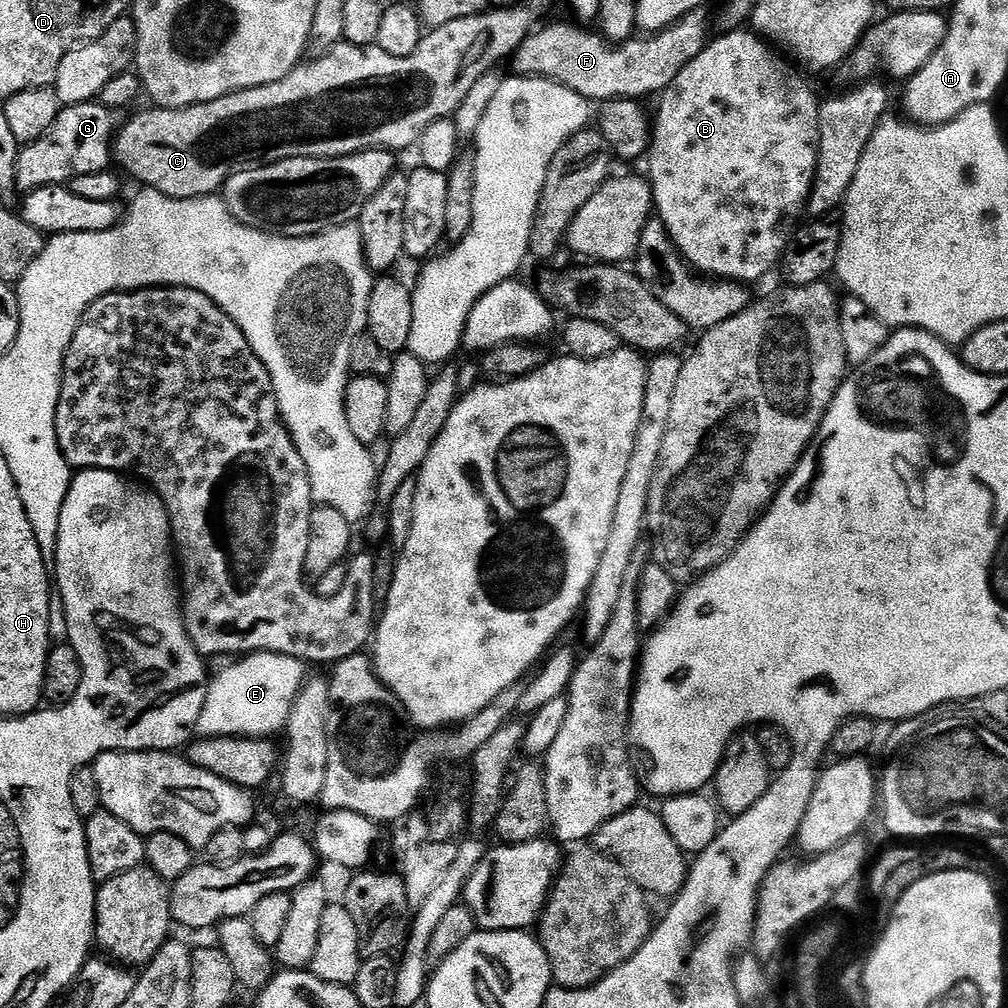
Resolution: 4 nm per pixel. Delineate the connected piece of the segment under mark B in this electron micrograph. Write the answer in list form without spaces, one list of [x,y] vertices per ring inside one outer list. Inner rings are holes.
[[[728,30],[720,35],[724,36],[717,40],[715,37],[659,97],[660,113],[654,116],[652,142],[646,157],[646,176],[652,185],[655,215],[666,226],[672,245],[685,261],[705,277],[752,286],[755,280],[762,279],[775,264],[777,267],[781,263],[788,241],[801,219],[799,216],[805,215],[808,195],[812,192],[812,183],[816,177],[816,140],[820,137],[818,114],[821,101],[816,100],[811,86],[791,68],[793,65],[787,59],[779,60],[775,56],[777,53],[755,31]]]

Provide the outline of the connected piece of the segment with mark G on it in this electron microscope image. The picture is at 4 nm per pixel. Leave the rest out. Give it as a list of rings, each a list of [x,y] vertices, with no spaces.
[[[98,102],[69,104],[61,107],[59,114],[50,126],[50,130],[46,134],[42,134],[42,138],[21,147],[16,159],[17,189],[21,193],[27,194],[39,188],[67,185],[74,178],[82,178],[86,174],[109,171],[114,160],[114,137],[122,124],[120,116],[121,113],[117,109],[107,108]]]

